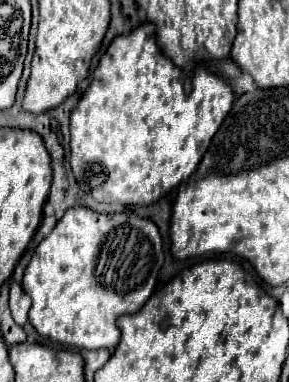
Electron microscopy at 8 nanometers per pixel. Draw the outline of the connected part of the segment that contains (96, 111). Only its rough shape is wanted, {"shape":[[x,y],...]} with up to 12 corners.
{"shape":[[151,22],[71,112],[71,168],[107,204],[189,181],[231,104]]}

